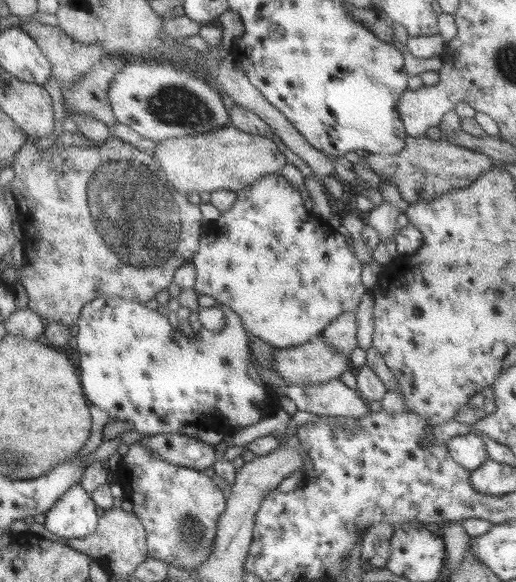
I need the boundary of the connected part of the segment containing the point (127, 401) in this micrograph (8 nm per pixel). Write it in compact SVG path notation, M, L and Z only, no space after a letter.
M198 295L199 307L203 308L219 308L225 313L226 324L223 327L223 331L215 333L205 329L200 323L195 323L195 332L193 337L189 337L178 328L173 328L169 324L167 314L160 312L159 310L149 310L145 306L144 302L132 301L131 299L123 299L119 297L101 297L93 299L89 303L86 303L77 318L77 353L79 353L79 369L80 382L84 389L84 394L90 404L97 405L102 411L108 413L109 416L113 416L113 421L122 421L128 424L132 431L139 432L140 434L157 435L157 434L177 434L181 433L183 427L187 424L196 425L198 427L207 427L210 425L232 425L233 427L245 428L258 423L264 416L271 415L279 408L277 402L278 397L273 393L272 389L260 378L258 371L256 370L256 359L252 357L252 353L249 351L248 331L244 328L241 318L230 308L219 303L215 298L210 295Z

